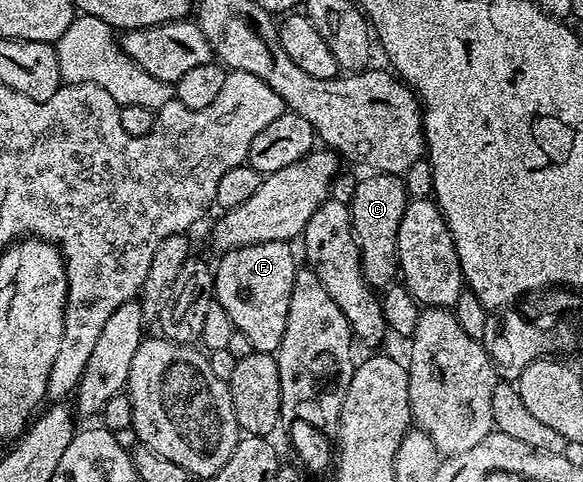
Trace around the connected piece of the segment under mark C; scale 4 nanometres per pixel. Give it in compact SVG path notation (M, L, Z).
M368 173L365 176L360 179L354 201L350 205L352 230L356 232L356 242L360 245L360 264L364 270L364 280L373 289L383 289L398 275L398 225L402 225L402 213L410 196L404 188L403 178L399 175Z

